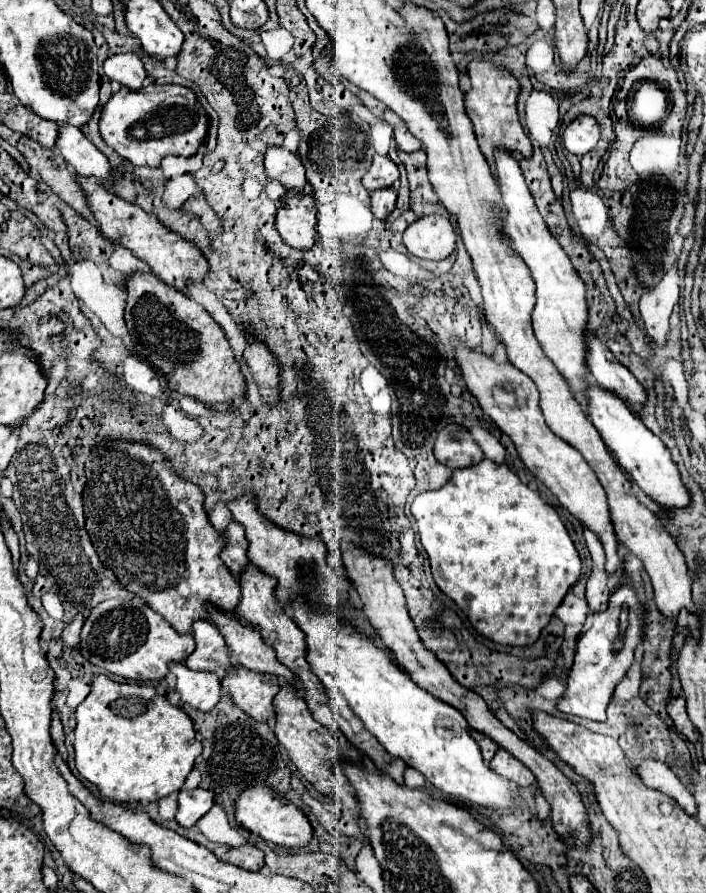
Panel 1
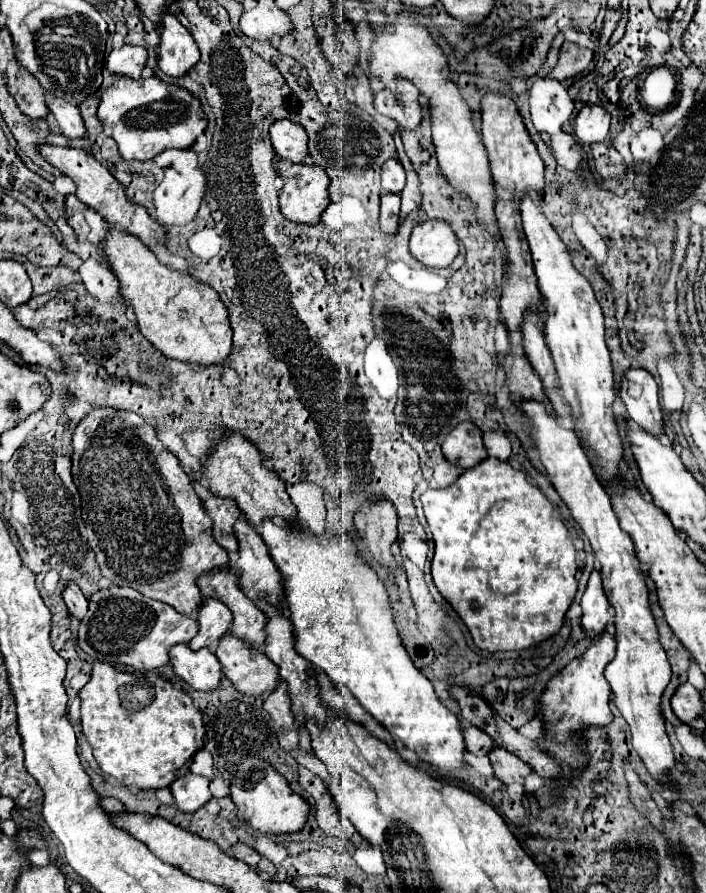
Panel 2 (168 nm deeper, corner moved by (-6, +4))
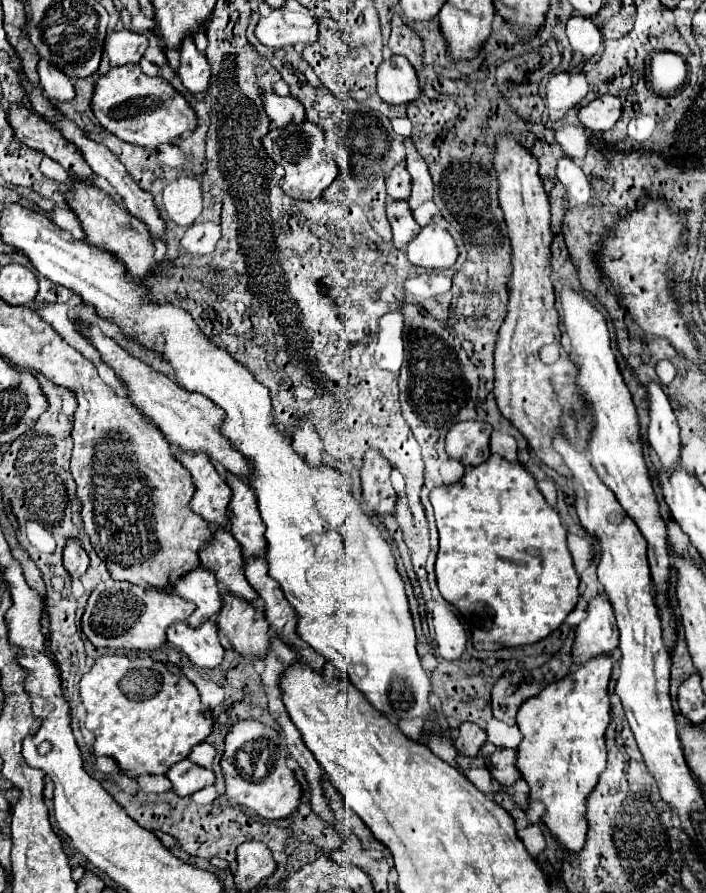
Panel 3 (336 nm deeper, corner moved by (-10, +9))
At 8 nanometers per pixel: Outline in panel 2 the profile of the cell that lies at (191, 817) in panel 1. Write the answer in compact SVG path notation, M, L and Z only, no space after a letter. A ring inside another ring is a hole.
M100 661L94 663L90 681L82 687L82 691L78 695L82 699L82 731L84 731L90 747L92 747L92 753L104 773L116 777L124 785L136 785L140 789L170 787L176 807L184 813L196 811L212 799L212 793L208 789L210 779L196 775L196 773L188 773L194 753L204 747L202 735L206 731L204 723L202 723L202 715L194 707L190 695L174 689L172 683L160 675L142 673L142 671L138 671L138 675L126 673L126 671L114 669L108 663L100 663ZM182 767L184 767L184 775L180 779L176 779L176 775Z

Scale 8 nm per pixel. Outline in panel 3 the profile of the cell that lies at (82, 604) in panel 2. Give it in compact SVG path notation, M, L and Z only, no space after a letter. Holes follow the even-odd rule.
M70 540L68 546L64 548L64 568L68 570L68 574L72 574L72 580L80 580L86 574L88 568L88 554L86 550L80 546L80 542Z

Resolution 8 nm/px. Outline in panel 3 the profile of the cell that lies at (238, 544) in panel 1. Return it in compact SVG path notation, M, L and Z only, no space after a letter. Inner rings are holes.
M176 450L176 458L190 470L194 478L196 492L192 496L190 508L200 514L208 524L214 524L216 528L228 528L230 518L226 516L226 508L232 498L228 482L216 472L206 454L190 456Z

